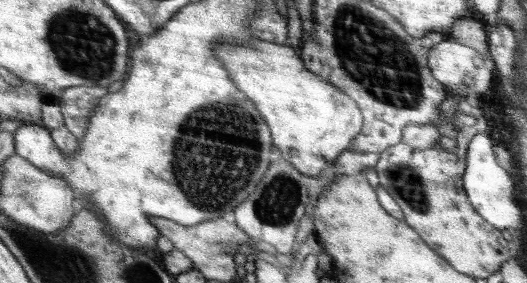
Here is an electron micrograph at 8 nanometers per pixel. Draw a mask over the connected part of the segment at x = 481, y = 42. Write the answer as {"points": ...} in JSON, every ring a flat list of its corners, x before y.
{"points":[[464,16,455,20,449,37,461,41,467,47,473,47,475,51,489,56,488,37,485,24,480,19]]}

